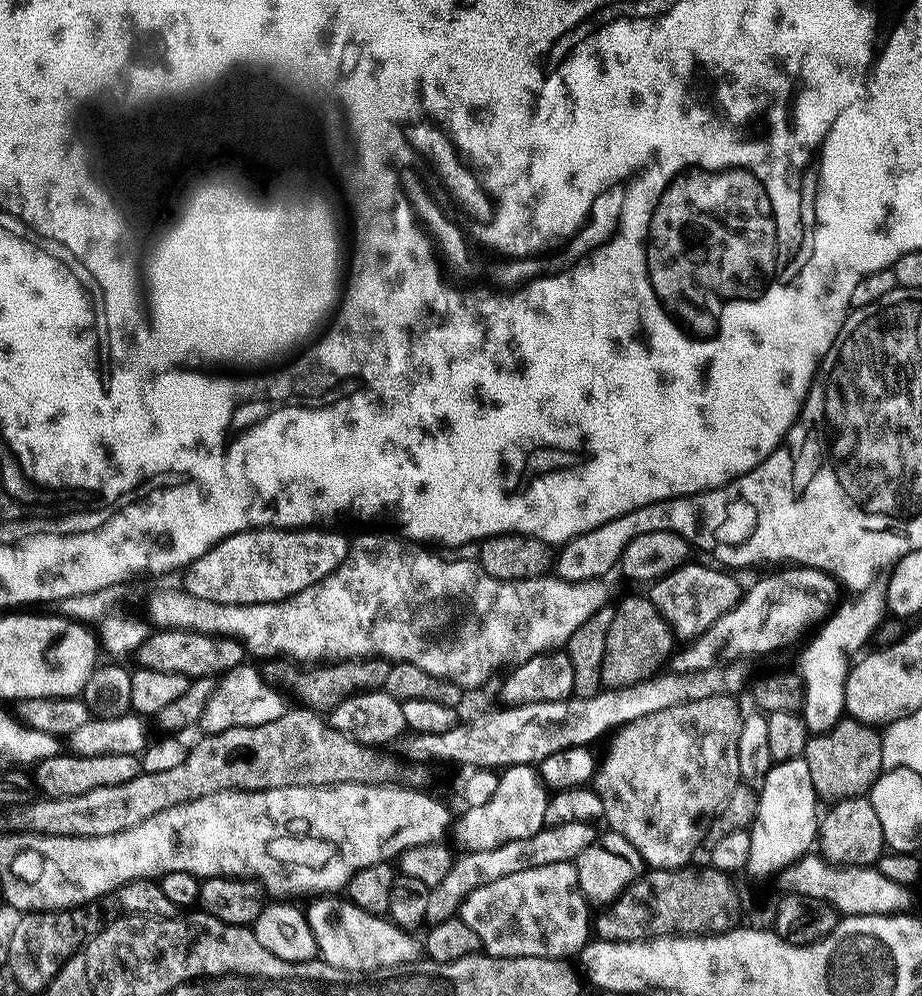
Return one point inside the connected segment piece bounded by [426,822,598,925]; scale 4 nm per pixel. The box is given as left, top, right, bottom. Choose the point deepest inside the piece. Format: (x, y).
(561, 843)

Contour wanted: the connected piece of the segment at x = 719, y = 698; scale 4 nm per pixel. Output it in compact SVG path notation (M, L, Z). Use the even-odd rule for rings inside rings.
M717 694L670 706L670 710L658 710L658 714L646 714L646 718L638 718L619 729L608 757L599 761L594 787L598 798L602 798L603 823L622 834L649 869L685 867L696 852L696 844L698 848L703 841L709 818L742 783L739 739L745 713L740 712L736 699L732 694Z

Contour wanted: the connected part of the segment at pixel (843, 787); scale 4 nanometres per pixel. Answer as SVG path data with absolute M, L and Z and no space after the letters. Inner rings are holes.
M841 718L830 730L809 735L803 758L811 773L814 790L821 801L835 802L864 796L882 773L881 733L861 720Z

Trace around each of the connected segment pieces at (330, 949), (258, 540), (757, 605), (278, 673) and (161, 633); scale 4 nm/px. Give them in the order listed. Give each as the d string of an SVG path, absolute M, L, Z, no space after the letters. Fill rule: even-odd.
M324 894L306 908L308 925L316 939L319 959L347 972L376 972L399 964L415 964L421 959L422 944L411 931L399 928L391 919L375 916L336 894Z
M331 527L249 528L247 532L228 536L212 545L210 550L206 550L206 554L183 569L183 591L194 598L206 598L206 602L219 604L265 604L290 598L314 586L319 580L325 580L348 557L349 537L344 537L340 532L331 532L328 528Z
M784 566L779 570L769 572L772 573L762 577L749 592L747 589L741 595L740 601L726 614L722 614L722 618L718 618L718 622L714 622L714 626L710 626L710 630L706 630L695 640L685 643L681 652L680 649L673 651L670 657L671 671L697 672L698 670L717 667L721 662L735 661L732 660L735 656L764 656L767 652L776 652L779 648L794 643L804 631L807 633L809 629L823 621L825 616L833 611L838 600L836 597L838 582L830 574L826 574L817 568L805 568L803 566Z
M366 656L354 660L335 662L297 662L291 658L268 658L263 661L262 675L267 684L275 684L281 690L293 692L305 708L327 714L339 706L343 700L360 692L374 692L383 689L390 674L393 661L382 656Z
M166 628L156 630L134 653L139 667L150 670L166 670L166 674L182 674L189 681L203 676L219 677L239 664L245 663L246 649L233 636L210 635L202 632L191 632L188 628Z

